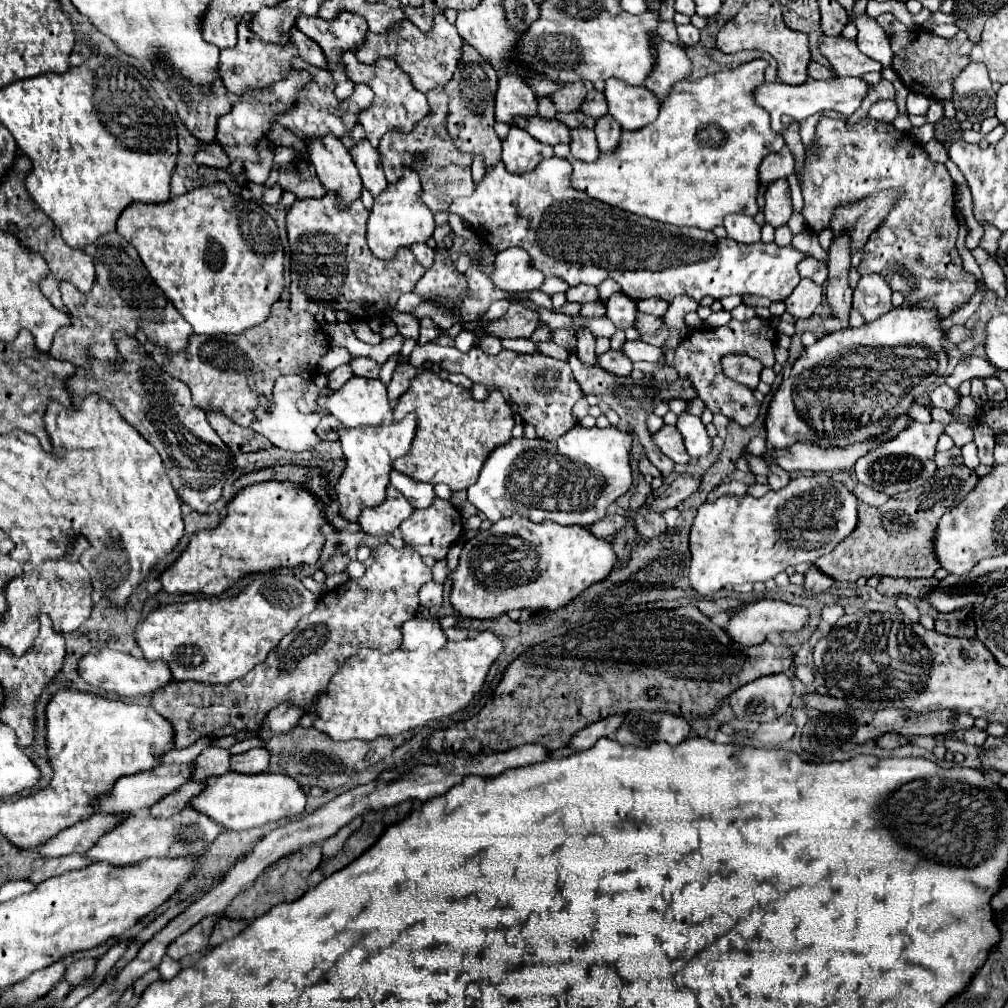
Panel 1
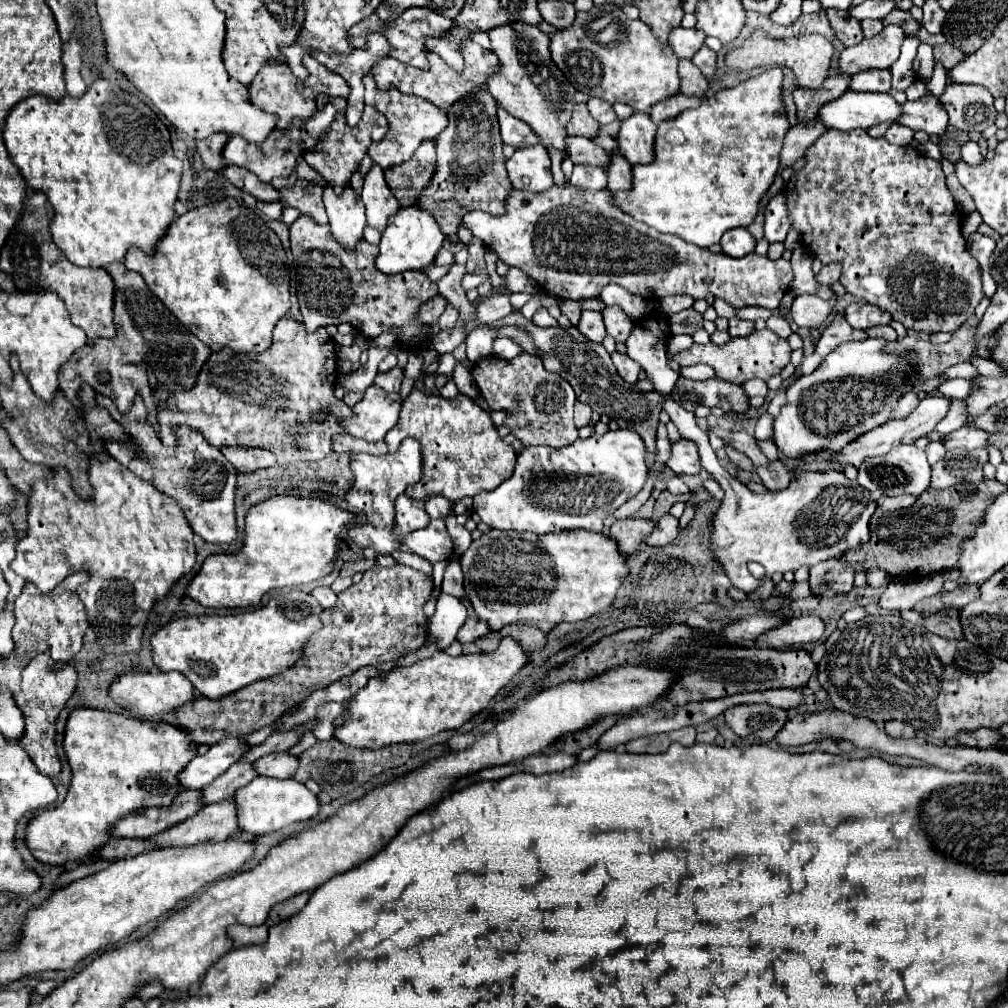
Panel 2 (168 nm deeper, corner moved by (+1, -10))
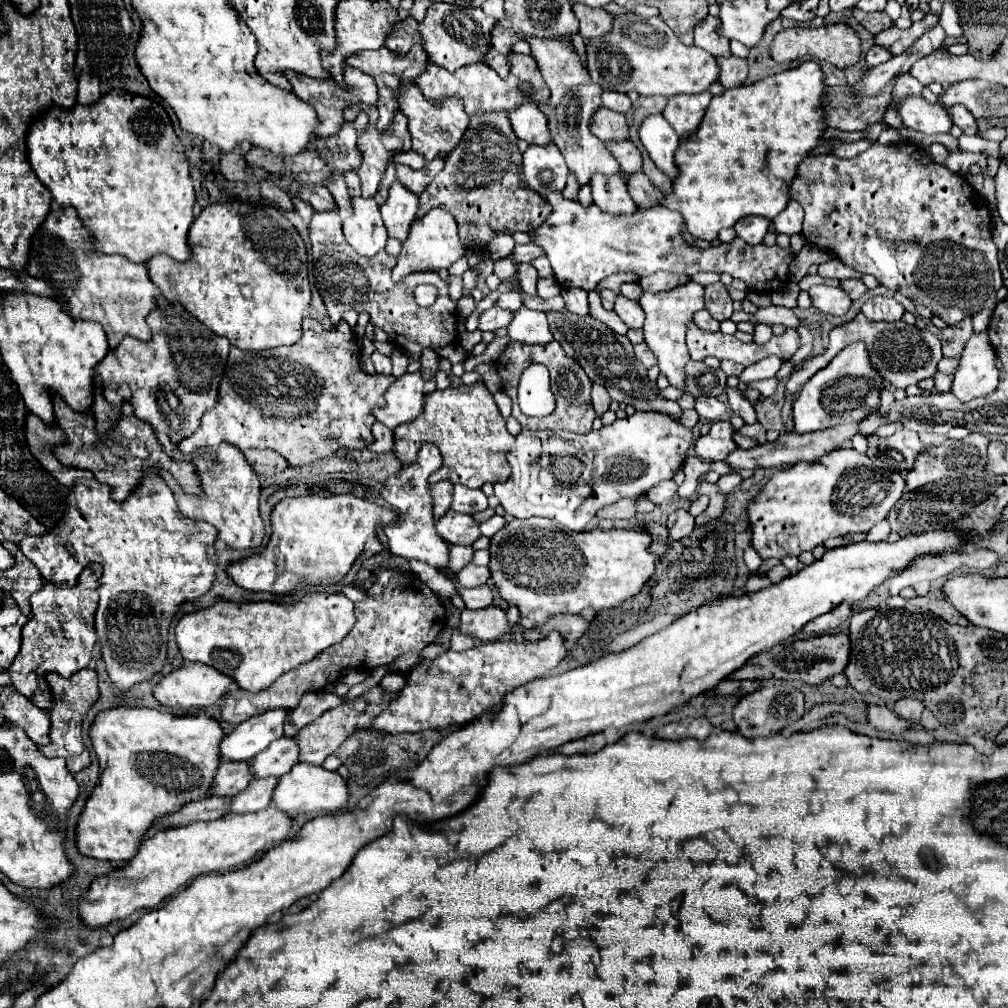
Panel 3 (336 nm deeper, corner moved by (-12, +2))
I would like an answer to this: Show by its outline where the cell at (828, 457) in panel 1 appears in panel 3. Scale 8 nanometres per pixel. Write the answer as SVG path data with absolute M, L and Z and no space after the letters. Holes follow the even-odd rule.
M980 332L966 342L950 392L962 402L970 402L994 392L998 388L998 376L996 352L986 332Z

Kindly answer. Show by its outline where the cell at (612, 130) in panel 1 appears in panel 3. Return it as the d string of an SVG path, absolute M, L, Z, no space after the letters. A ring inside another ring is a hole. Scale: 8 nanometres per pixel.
M644 172L628 178L628 192L640 208L656 206L662 202L662 192L648 180L648 176Z

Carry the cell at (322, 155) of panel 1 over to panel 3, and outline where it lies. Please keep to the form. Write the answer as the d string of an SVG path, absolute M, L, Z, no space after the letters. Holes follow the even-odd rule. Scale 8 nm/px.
M354 198L352 208L352 218L344 220L344 236L360 256L372 258L380 250L384 250L388 240L378 204L374 200Z

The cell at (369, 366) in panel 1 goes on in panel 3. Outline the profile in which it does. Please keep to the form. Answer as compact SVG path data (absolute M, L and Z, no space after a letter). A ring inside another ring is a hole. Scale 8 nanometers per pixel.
M426 350L426 352L422 352L422 376L424 376L424 380L430 380L430 378L434 378L434 374L440 370L440 354L436 352L436 350Z

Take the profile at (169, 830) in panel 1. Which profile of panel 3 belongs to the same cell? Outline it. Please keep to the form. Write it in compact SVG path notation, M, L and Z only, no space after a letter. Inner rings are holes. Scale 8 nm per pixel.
M270 776L270 778L262 778L262 780L252 780L248 784L246 790L242 790L240 794L234 796L234 802L230 806L230 812L256 812L256 810L262 810L266 806L270 806L272 802L272 792L276 788L280 778L276 776Z

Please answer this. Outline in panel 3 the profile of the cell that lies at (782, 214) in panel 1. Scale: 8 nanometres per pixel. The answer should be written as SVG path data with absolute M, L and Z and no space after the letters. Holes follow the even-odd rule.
M790 200L786 210L780 212L772 222L774 222L774 230L778 234L788 234L788 236L800 234L802 232L802 222L804 222L802 206L796 200Z

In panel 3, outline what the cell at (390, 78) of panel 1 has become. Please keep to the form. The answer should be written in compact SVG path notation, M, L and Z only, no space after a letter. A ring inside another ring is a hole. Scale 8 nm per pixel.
M402 84L402 96L398 96L400 110L408 116L410 120L410 132L412 132L412 150L410 152L400 152L394 156L394 162L400 162L404 166L410 166L414 170L424 168L428 162L434 158L442 156L446 158L454 146L462 140L466 128L468 128L468 114L464 112L464 102L460 98L446 98L442 106L436 106L434 102L426 100L424 94L420 92L418 86L414 84Z

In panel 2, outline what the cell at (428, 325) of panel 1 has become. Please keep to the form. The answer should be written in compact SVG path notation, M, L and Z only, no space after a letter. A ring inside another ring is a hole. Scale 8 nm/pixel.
M451 328L451 330L441 330L437 336L433 336L433 346L439 354L445 354L453 352L463 340L465 340L463 328Z

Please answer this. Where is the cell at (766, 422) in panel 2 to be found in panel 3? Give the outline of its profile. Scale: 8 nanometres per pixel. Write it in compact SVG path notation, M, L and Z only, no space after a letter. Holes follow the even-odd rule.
M858 314L852 322L846 322L838 328L834 328L830 332L830 338L832 338L832 342L830 342L830 346L826 348L824 354L820 354L816 358L810 358L810 360L804 360L796 368L796 372L790 376L786 386L792 394L796 394L806 380L810 380L818 370L826 368L836 354L840 354L846 346L850 346L854 342L864 342L866 344L872 368L878 370L878 374L882 376L886 386L894 386L894 388L906 388L910 384L918 384L924 378L932 378L936 374L936 364L942 358L940 340L932 332L910 326L904 320L892 322L892 324L890 322L870 322L870 320L866 320L866 316Z

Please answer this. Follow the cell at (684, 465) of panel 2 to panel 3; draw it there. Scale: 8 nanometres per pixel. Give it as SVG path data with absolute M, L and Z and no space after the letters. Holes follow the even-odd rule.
M718 420L712 424L706 436L696 440L696 454L704 460L726 460L726 456L736 450L734 426L728 420Z

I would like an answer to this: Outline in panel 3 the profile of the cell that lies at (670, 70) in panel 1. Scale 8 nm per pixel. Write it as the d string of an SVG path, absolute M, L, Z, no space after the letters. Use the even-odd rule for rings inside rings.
M702 92L698 96L674 96L668 100L664 118L676 130L680 140L688 140L700 126L712 94Z

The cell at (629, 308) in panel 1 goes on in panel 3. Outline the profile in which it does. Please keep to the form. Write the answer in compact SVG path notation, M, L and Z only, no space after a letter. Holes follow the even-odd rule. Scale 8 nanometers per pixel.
M622 294L616 296L614 312L620 316L620 320L622 320L628 328L642 328L642 324L644 324L642 306L640 306L636 300L624 298Z

